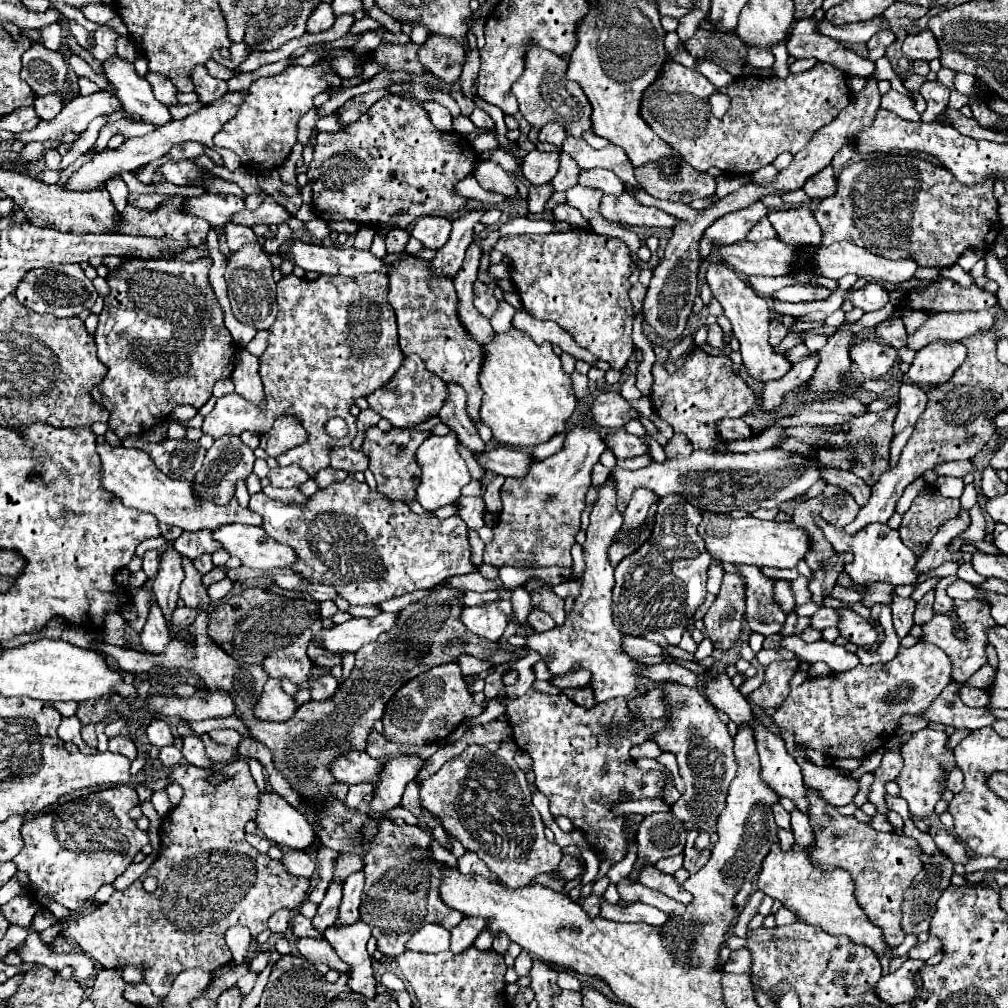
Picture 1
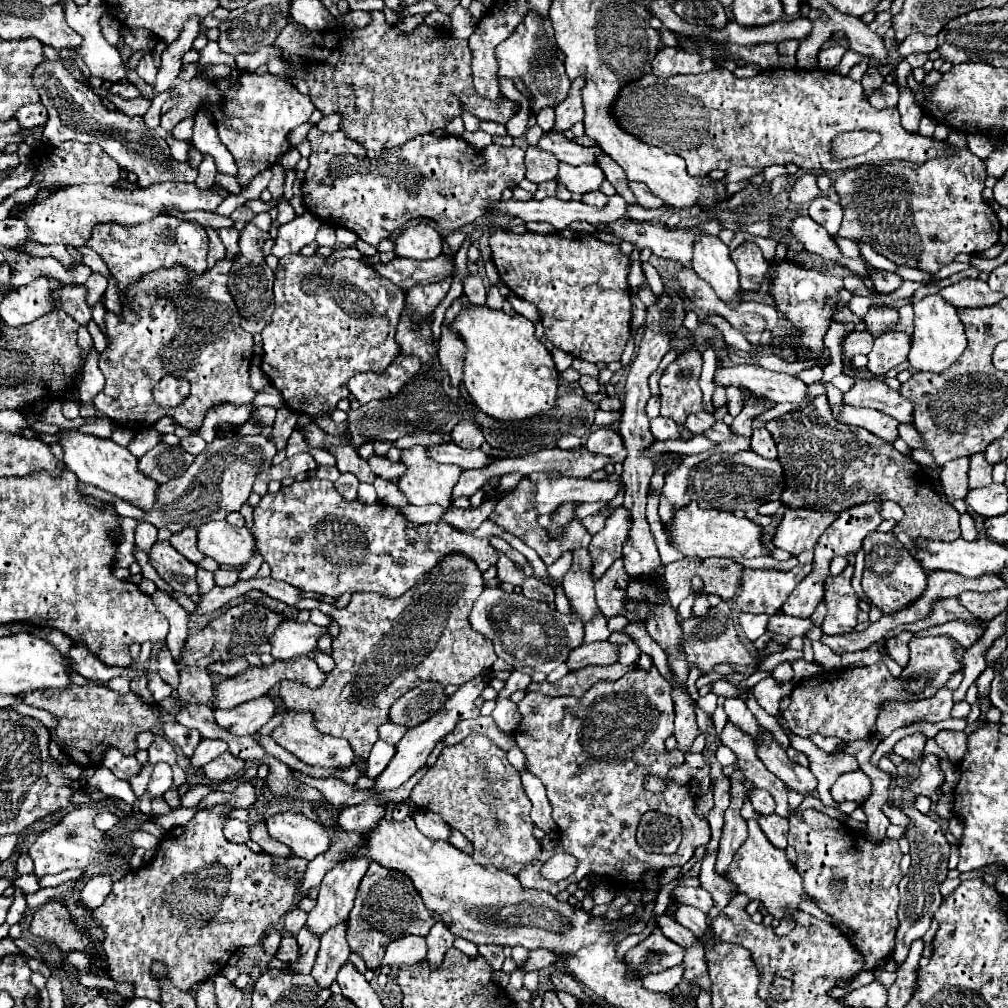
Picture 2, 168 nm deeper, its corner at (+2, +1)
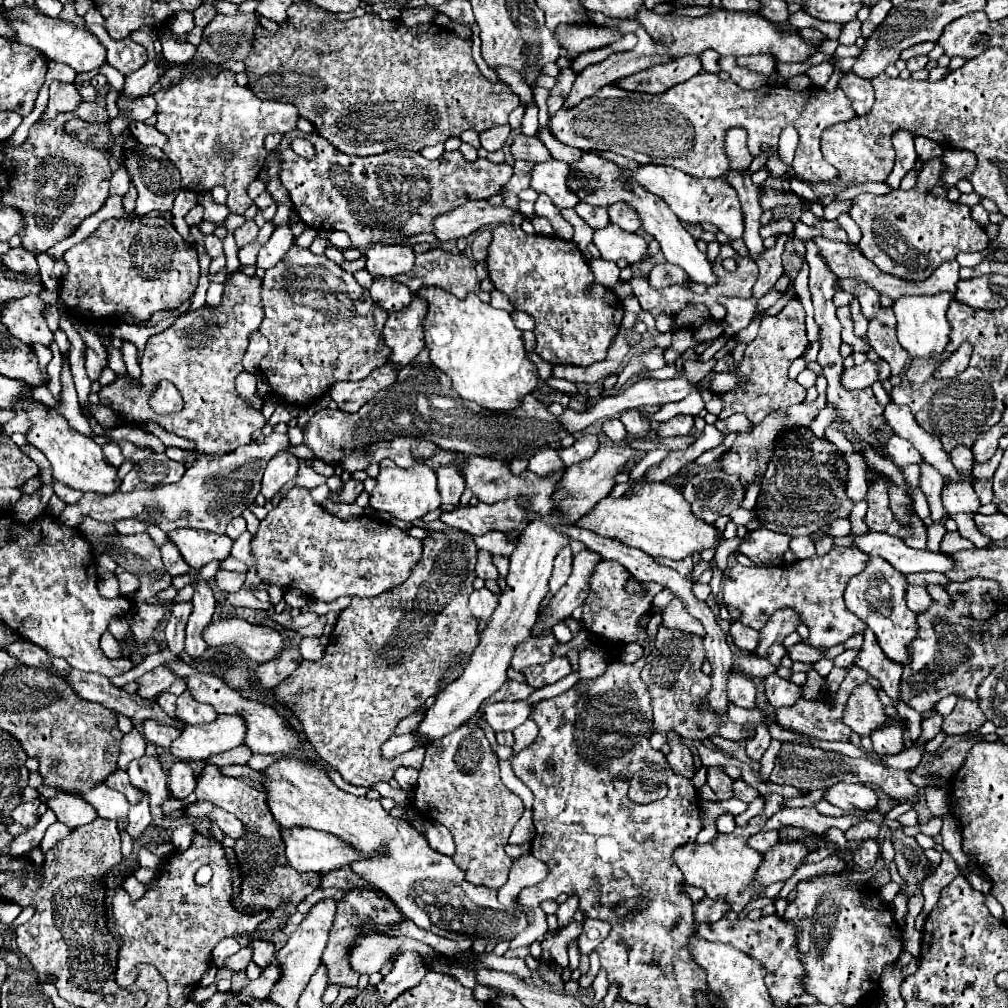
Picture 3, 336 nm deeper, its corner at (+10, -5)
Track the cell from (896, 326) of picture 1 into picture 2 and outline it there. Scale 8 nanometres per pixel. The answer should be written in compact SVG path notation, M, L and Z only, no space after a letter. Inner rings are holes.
M871 307L869 313L865 315L865 323L873 337L891 331L897 325L897 319L899 319L897 309L885 309L885 307Z

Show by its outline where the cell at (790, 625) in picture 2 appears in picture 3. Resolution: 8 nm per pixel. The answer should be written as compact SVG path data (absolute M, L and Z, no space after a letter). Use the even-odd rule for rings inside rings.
M739 621L731 623L729 637L731 637L733 645L737 645L737 647L743 649L743 651L749 651L749 649L753 649L753 645L757 645L757 635L759 635L757 631L745 627L745 625L739 623Z

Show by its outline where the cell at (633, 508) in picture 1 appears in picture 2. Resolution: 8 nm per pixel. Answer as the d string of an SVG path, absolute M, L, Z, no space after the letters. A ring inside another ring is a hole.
M623 505L617 507L605 521L605 527L593 535L593 541L589 543L589 551L593 555L593 577L599 579L607 567L621 557L623 543L629 539L631 531L631 515L629 509Z

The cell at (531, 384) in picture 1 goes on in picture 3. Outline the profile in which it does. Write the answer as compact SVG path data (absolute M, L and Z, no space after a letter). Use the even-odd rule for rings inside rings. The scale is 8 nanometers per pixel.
M427 287L427 289L419 289L417 297L429 303L429 311L423 321L425 347L429 349L429 359L437 369L441 369L445 375L451 377L453 389L459 393L459 397L467 401L475 401L485 409L505 411L505 409L515 409L523 395L535 391L539 381L537 367L527 359L521 331L513 325L509 313L495 309L489 303L483 303L475 293L469 293L465 299L457 299L453 293L445 289Z

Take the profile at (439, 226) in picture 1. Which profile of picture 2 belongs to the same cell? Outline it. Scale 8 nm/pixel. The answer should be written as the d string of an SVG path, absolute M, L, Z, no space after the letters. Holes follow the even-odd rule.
M427 223L409 227L395 239L395 255L407 259L435 259L441 255L441 247L441 235Z

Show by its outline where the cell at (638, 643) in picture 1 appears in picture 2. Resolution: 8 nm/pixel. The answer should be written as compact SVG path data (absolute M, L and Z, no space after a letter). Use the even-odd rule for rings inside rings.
M597 641L589 645L577 647L577 651L571 651L567 663L571 671L577 671L587 665L613 665L619 657L619 645L611 641Z

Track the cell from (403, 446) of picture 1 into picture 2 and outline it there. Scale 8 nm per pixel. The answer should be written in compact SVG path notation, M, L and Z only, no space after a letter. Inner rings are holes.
M373 453L369 459L367 459L367 463L369 463L369 467L373 469L373 473L377 475L377 477L381 477L381 479L387 479L387 481L391 481L391 483L397 483L399 481L399 477L405 473L405 463L401 463L401 461L391 461L391 459L387 459L387 457L383 457L383 455L377 455L377 453Z

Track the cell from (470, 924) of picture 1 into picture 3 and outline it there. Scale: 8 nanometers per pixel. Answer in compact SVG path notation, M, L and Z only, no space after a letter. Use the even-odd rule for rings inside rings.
M417 951L401 953L401 957L397 957L393 963L391 973L385 975L383 981L375 985L379 1003L389 1005L401 993L415 987L421 981L421 977L425 977L425 973L427 973L425 965L421 965L421 961L417 961Z

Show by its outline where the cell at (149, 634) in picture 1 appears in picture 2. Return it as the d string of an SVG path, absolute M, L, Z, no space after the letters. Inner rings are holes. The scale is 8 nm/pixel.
M163 645L157 653L157 671L161 675L161 679L165 683L169 683L173 689L177 687L177 679L179 679L179 673L177 673L177 667L175 667L175 661L173 657L169 655L169 649Z

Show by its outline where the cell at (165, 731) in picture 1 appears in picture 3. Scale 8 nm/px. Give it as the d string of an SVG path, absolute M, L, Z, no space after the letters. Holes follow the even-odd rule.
M139 757L133 759L129 763L129 779L133 781L133 785L149 795L149 807L151 807L151 825L153 827L161 827L163 823L163 809L161 805L169 799L169 789L167 789L167 773L161 765L159 759L155 757Z

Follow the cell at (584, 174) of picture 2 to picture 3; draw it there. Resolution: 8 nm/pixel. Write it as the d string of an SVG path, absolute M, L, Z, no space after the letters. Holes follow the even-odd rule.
M551 159L545 163L535 163L535 167L531 171L529 187L535 189L537 193L549 195L553 205L559 211L575 207L579 199L565 185L567 171L569 171L569 165L563 161L557 161L557 159Z

